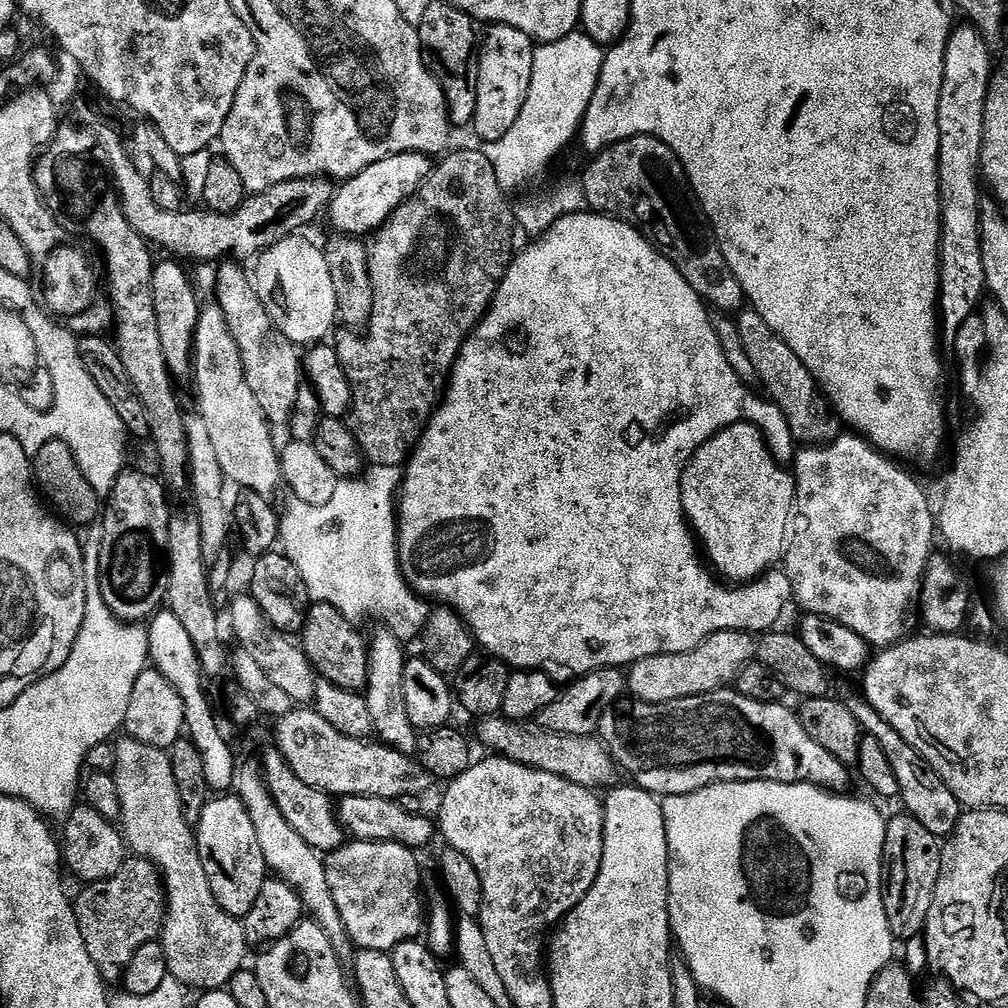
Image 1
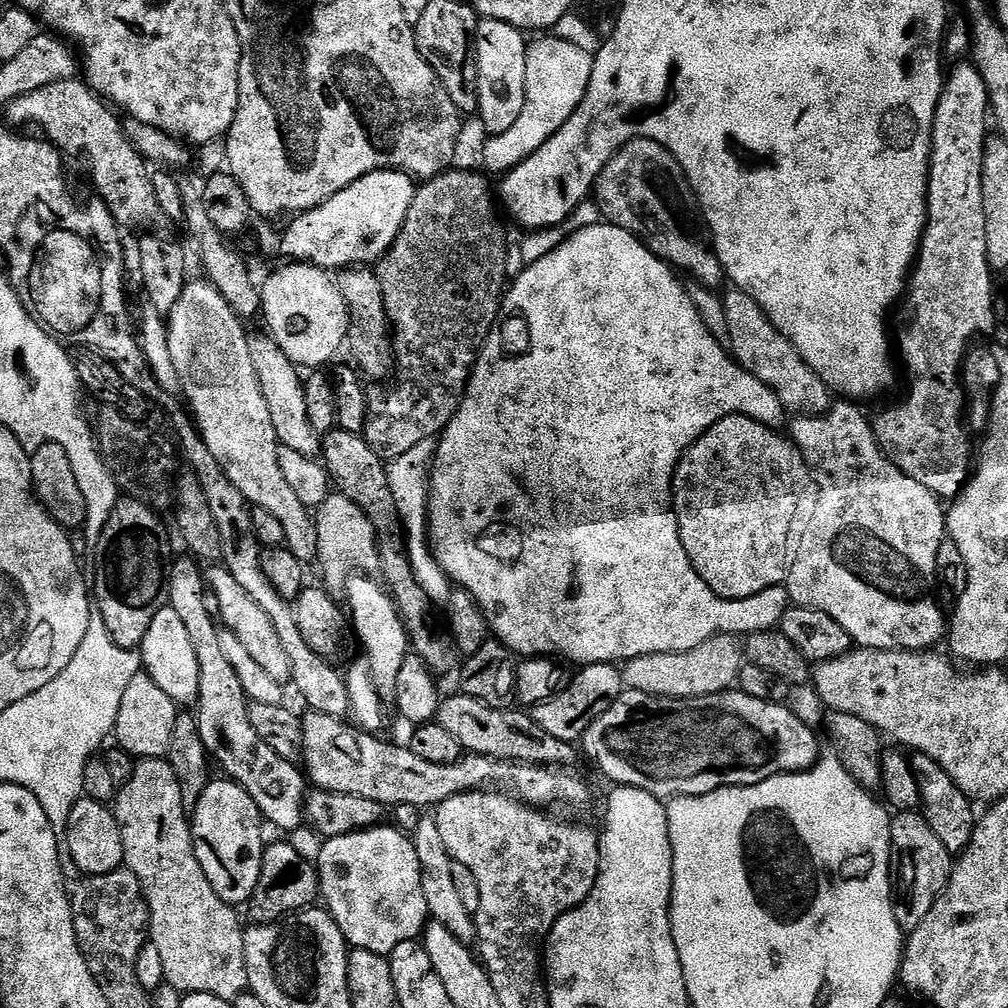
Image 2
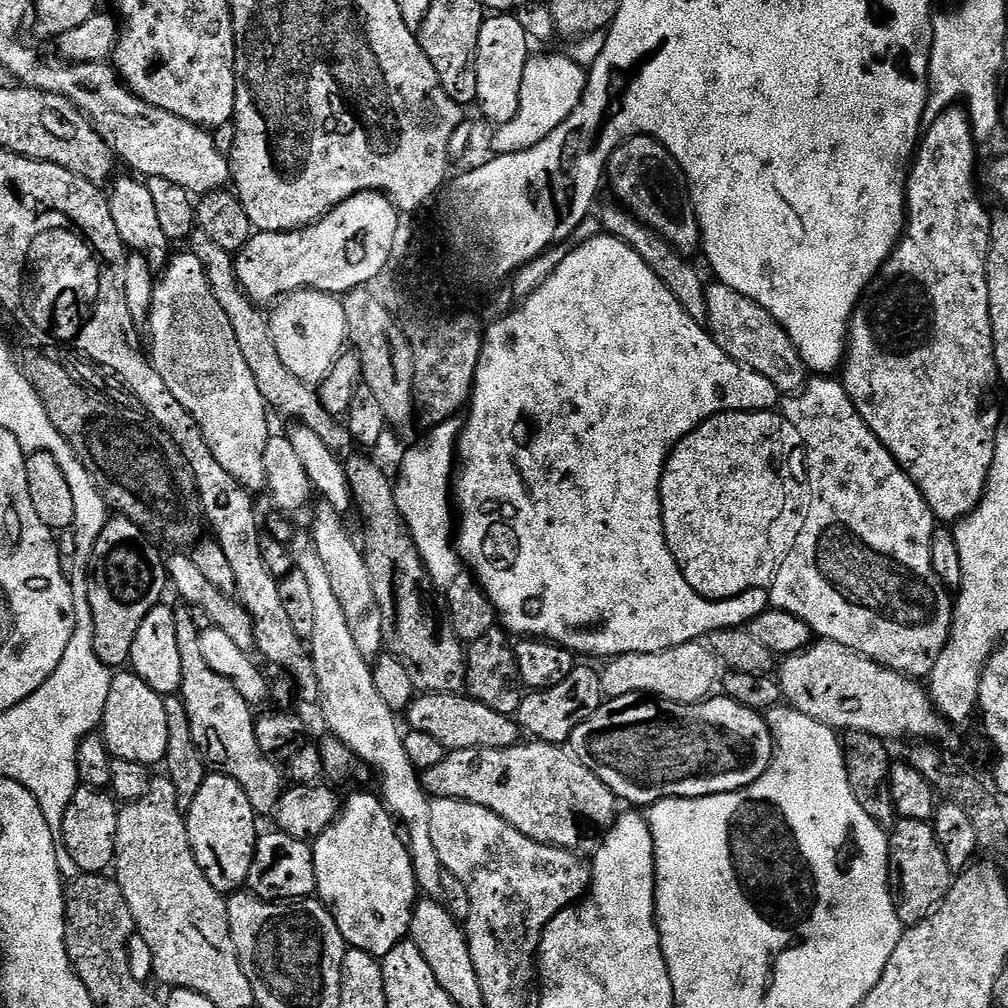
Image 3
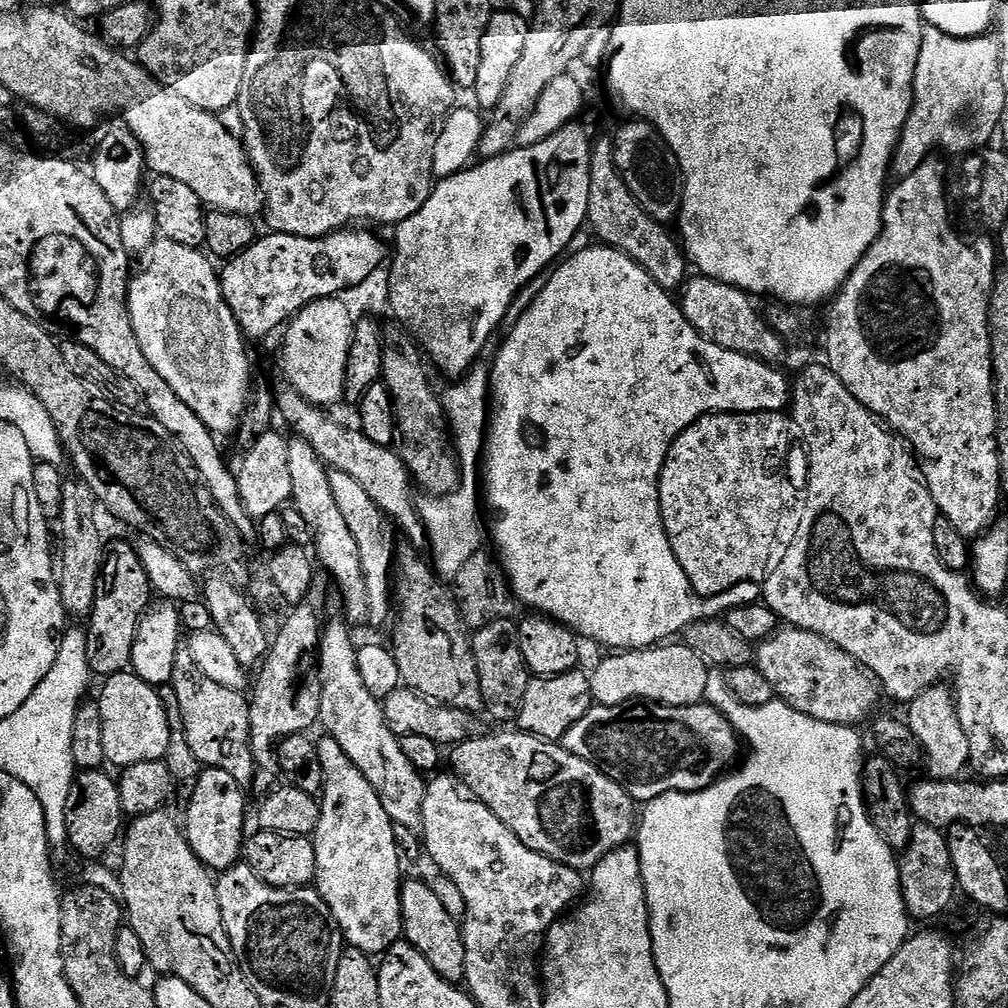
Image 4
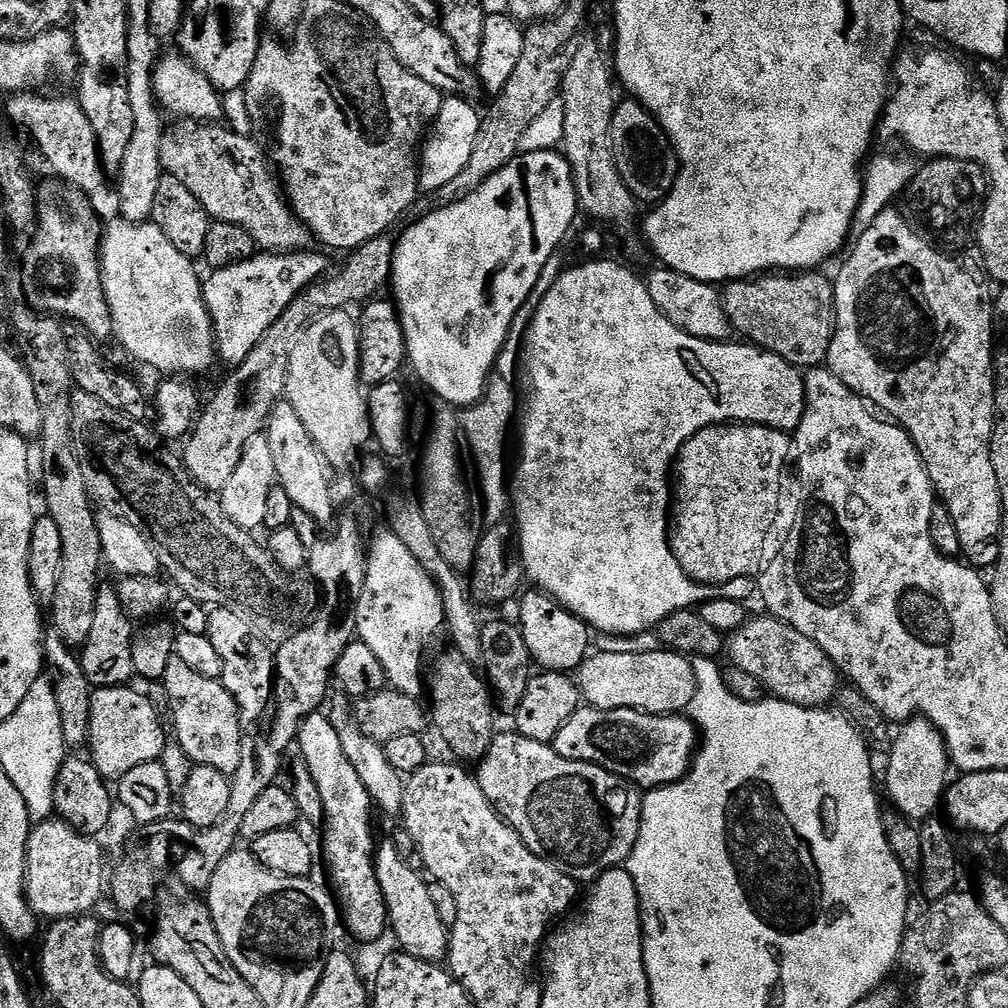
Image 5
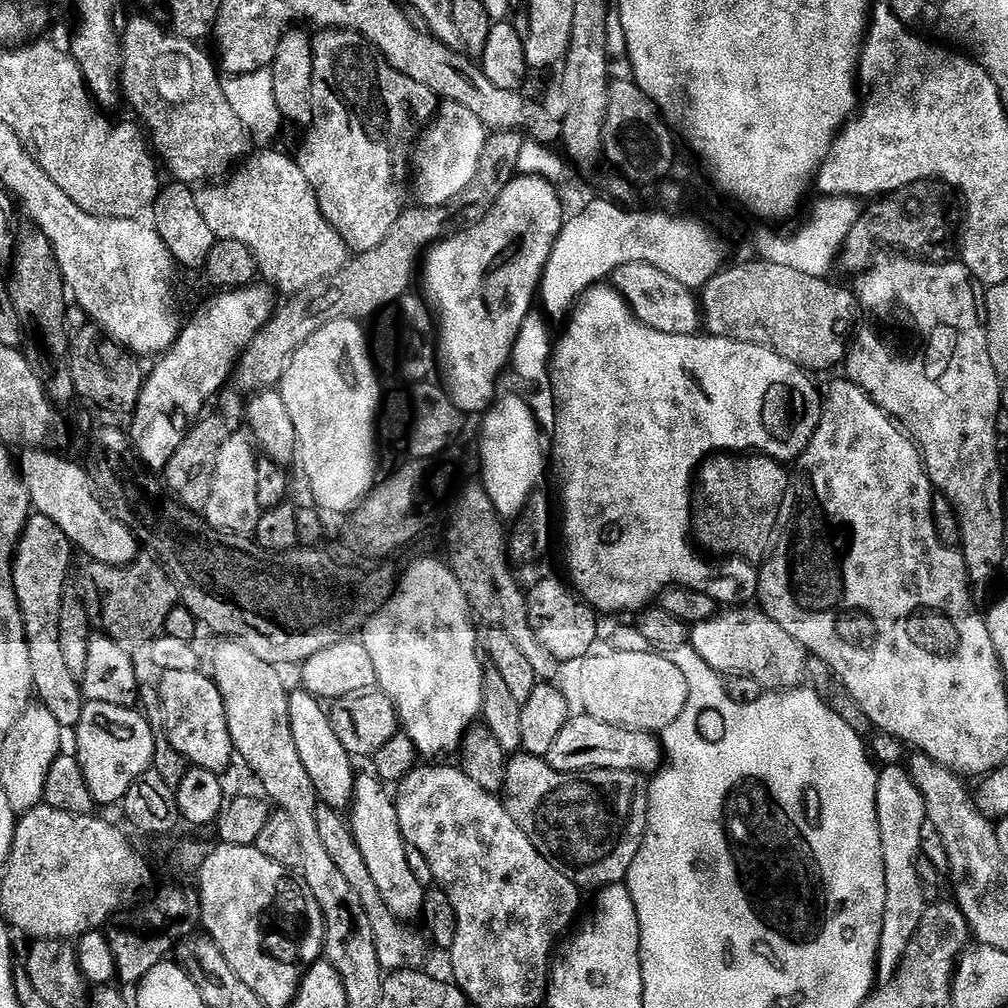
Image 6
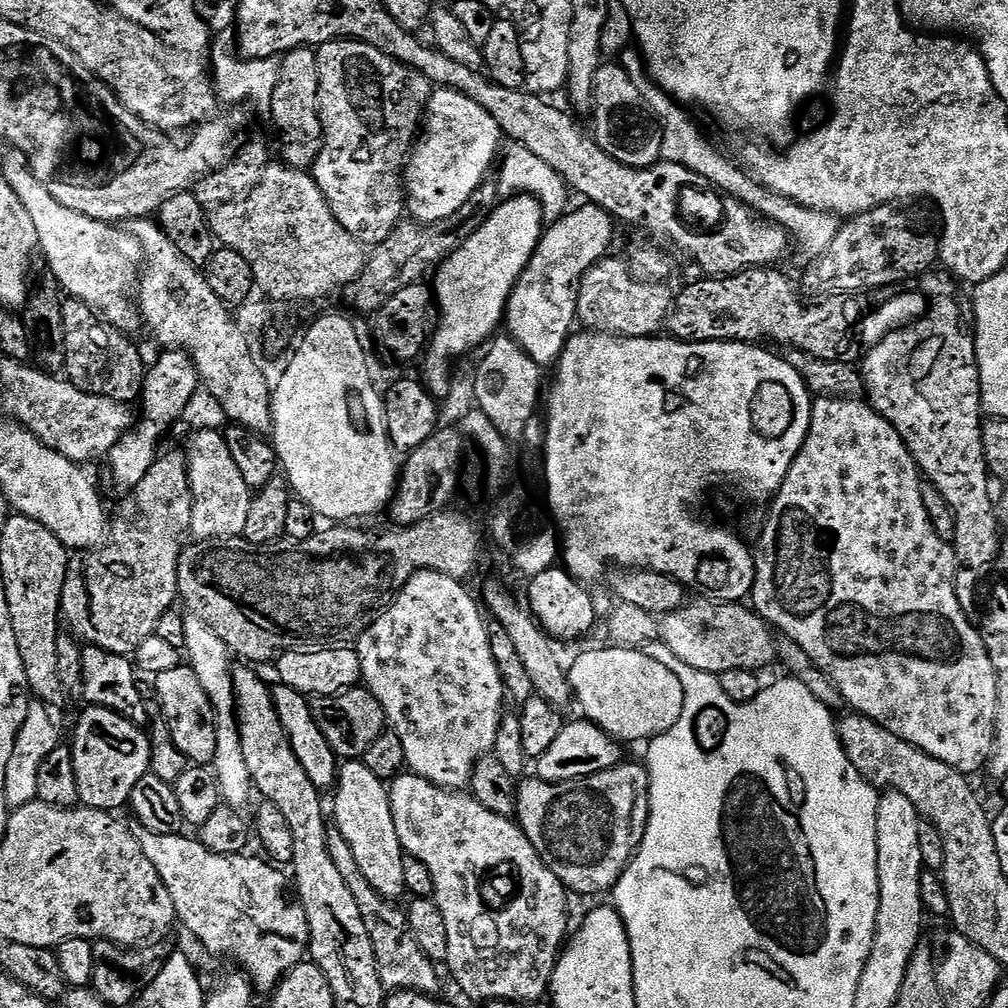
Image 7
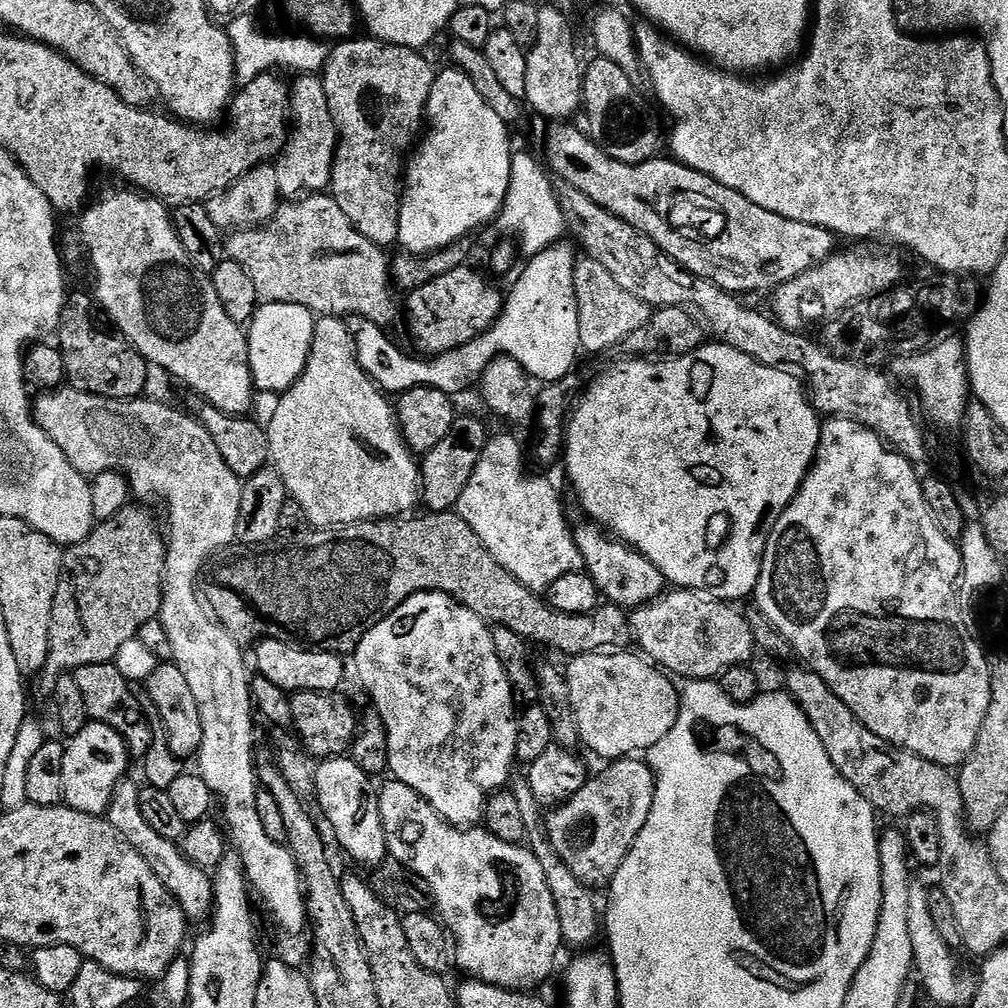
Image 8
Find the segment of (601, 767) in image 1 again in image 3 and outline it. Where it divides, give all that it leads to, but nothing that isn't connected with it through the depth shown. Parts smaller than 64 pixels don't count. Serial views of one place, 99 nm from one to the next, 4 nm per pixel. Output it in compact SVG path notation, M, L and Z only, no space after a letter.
M425 692L417 695L406 709L407 727L413 732L430 734L445 750L457 748L505 748L521 743L522 729L513 717L502 714L467 694Z

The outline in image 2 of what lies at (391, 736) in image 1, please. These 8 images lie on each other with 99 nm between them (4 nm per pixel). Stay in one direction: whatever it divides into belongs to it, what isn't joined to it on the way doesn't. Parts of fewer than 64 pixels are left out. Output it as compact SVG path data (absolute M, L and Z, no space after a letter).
M353 574L347 579L342 595L348 599L346 616L352 619L352 628L356 631L356 640L360 643L363 659L372 672L372 681L381 700L395 701L398 666L410 655L410 642L404 631L403 621L389 593L379 583L375 584L368 574Z

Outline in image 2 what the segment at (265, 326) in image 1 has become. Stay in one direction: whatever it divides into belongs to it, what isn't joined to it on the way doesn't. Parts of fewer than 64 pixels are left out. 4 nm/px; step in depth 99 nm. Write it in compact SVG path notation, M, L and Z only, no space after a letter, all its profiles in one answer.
M252 336L249 339L250 354L254 358L254 370L258 374L258 382L262 390L262 398L266 398L266 407L270 409L270 422L274 422L274 434L282 448L298 450L298 454L313 458L320 456L322 436L315 432L307 417L304 383L297 365L276 344L276 341L264 336Z

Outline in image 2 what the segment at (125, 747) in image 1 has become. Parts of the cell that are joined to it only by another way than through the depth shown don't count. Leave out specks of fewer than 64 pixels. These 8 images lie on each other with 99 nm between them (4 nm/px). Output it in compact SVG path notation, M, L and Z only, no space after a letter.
M148 762L143 766L144 772L142 767L136 766L129 780L119 785L114 811L122 830L124 864L138 878L148 903L150 942L158 946L164 983L181 994L214 994L214 998L235 1002L243 992L249 991L244 953L245 929L240 928L237 909L218 898L199 865L192 840L192 826L182 806L174 770L167 762Z

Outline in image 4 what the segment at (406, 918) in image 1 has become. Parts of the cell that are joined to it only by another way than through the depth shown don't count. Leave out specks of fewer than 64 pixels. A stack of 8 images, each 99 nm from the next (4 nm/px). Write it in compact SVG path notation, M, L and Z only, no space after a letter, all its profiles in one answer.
M324 734L321 737L319 737L316 749L318 762L322 762L324 787L319 797L318 826L310 837L316 859L314 887L326 902L326 906L330 906L330 914L334 914L336 925L339 926L347 947L357 948L369 954L383 954L388 948L398 943L404 935L402 898L400 897L402 887L400 848L396 845L398 829L393 824L390 814L386 814L386 806L382 806L374 786L370 786L366 774L362 774L362 770L358 770L358 766L350 762L346 750L338 746L333 736Z

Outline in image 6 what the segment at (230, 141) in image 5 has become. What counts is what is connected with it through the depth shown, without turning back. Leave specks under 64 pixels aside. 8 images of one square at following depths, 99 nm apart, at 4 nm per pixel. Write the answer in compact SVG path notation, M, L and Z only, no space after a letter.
M260 150L255 153L257 156L249 155L223 181L225 184L221 188L201 187L196 192L196 201L198 210L202 210L202 218L206 218L217 240L233 240L242 242L242 246L250 246L256 256L259 275L265 276L269 285L277 284L284 294L291 294L306 290L306 286L314 286L314 282L330 279L342 265L348 263L350 253L339 234L321 215L316 195L295 159L284 152L276 151Z

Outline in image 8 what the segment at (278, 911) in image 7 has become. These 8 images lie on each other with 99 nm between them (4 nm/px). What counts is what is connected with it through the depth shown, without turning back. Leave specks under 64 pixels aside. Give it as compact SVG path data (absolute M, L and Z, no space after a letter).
M125 778L117 784L112 792L112 800L108 803L106 819L109 826L121 836L126 843L158 874L158 878L164 887L170 890L170 894L180 903L185 916L195 918L195 916L209 915L212 906L212 881L209 873L205 869L197 868L189 857L185 856L183 851L178 847L177 841L167 840L158 831L152 829L147 824L146 818L143 817L140 809L140 791L131 778Z

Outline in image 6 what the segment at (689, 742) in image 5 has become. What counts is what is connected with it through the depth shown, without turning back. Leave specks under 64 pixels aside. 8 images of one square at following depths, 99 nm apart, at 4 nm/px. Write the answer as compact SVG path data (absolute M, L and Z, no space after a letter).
M587 714L579 715L568 719L554 746L550 746L550 754L546 759L554 770L593 772L605 768L615 772L652 774L661 767L662 744L653 733L635 732L622 726L612 726L610 722L598 722L598 718Z

